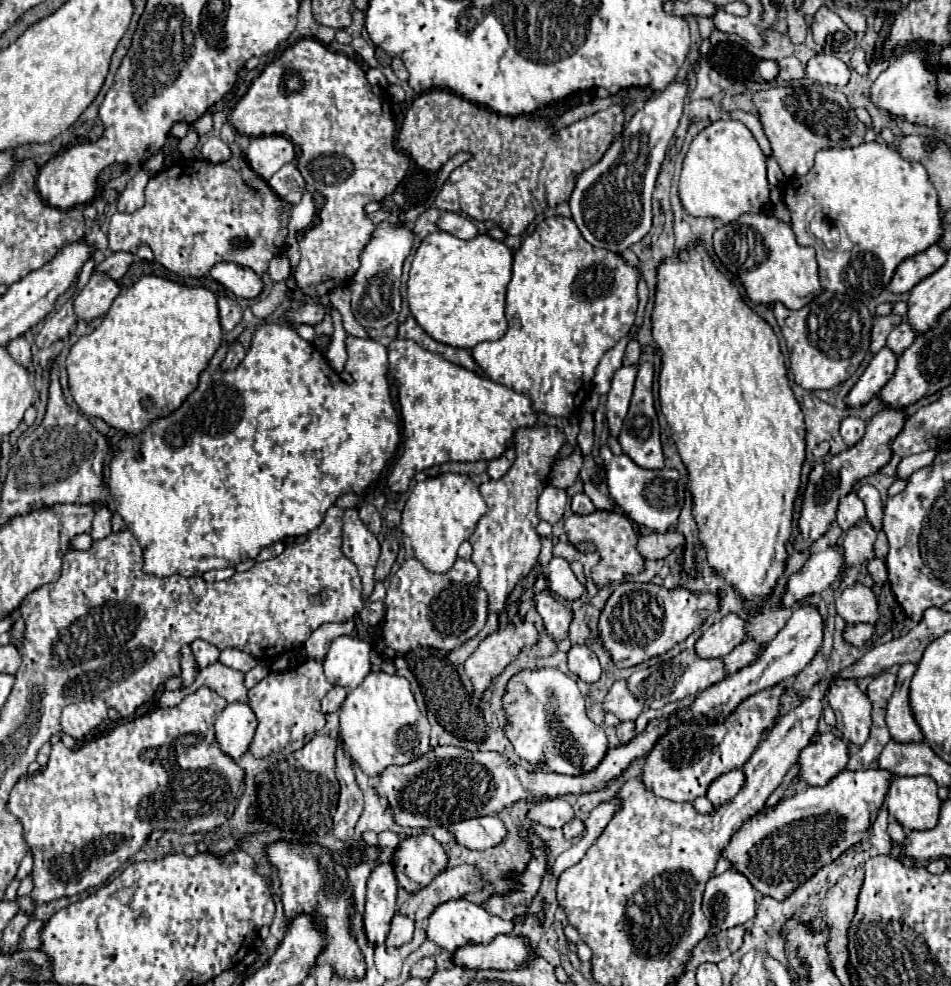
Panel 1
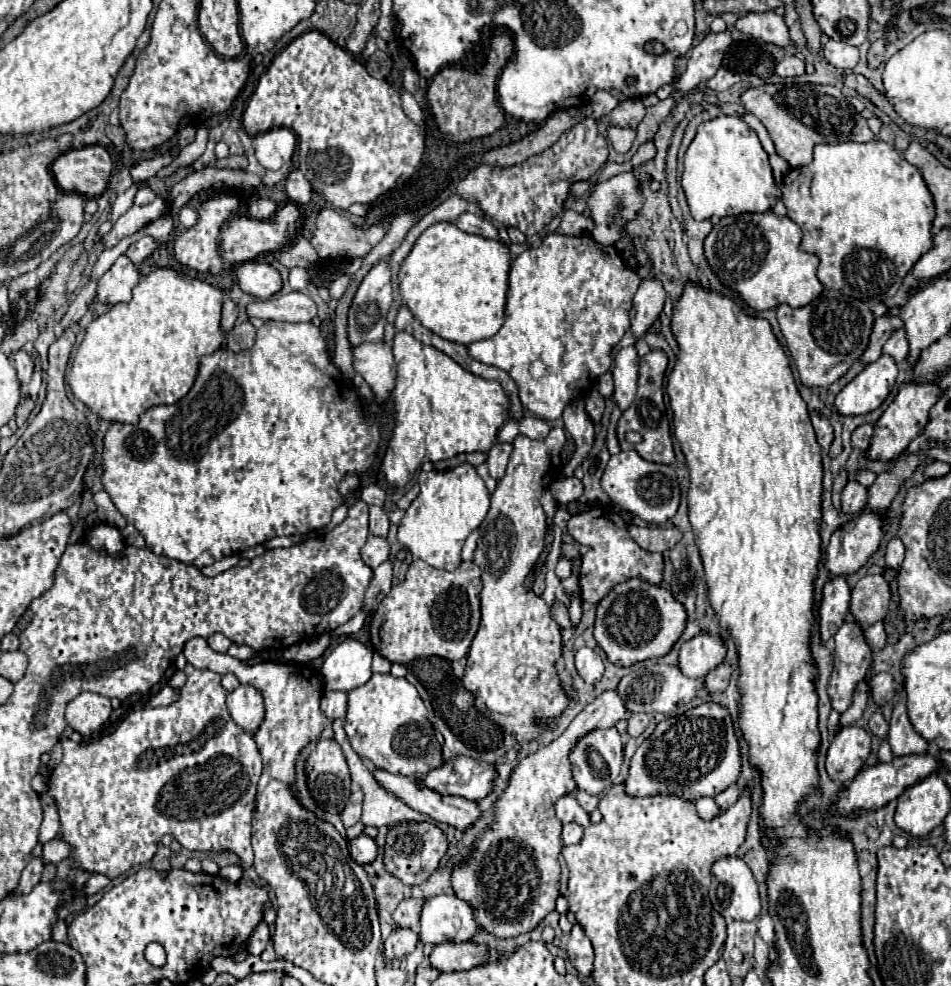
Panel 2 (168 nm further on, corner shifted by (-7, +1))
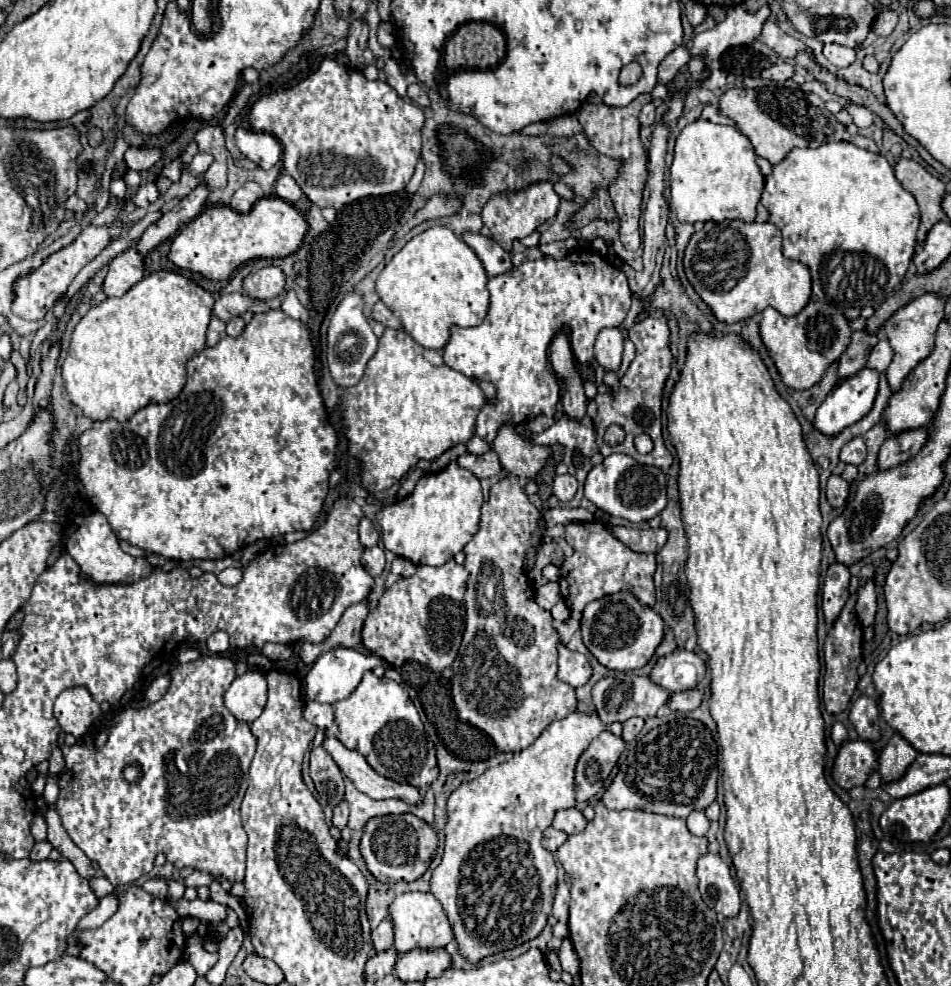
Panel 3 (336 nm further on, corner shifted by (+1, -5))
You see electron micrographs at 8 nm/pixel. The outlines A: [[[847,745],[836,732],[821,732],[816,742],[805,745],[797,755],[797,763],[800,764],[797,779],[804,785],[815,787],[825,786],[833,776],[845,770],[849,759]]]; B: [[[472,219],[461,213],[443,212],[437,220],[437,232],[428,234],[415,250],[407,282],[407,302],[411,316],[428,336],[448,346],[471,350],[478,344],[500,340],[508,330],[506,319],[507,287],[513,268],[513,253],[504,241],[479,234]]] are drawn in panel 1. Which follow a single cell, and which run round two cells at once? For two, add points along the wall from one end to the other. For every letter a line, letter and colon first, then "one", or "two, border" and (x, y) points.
A: one
B: two, border (438, 231), (447, 231), (462, 239), (470, 239), (478, 234)

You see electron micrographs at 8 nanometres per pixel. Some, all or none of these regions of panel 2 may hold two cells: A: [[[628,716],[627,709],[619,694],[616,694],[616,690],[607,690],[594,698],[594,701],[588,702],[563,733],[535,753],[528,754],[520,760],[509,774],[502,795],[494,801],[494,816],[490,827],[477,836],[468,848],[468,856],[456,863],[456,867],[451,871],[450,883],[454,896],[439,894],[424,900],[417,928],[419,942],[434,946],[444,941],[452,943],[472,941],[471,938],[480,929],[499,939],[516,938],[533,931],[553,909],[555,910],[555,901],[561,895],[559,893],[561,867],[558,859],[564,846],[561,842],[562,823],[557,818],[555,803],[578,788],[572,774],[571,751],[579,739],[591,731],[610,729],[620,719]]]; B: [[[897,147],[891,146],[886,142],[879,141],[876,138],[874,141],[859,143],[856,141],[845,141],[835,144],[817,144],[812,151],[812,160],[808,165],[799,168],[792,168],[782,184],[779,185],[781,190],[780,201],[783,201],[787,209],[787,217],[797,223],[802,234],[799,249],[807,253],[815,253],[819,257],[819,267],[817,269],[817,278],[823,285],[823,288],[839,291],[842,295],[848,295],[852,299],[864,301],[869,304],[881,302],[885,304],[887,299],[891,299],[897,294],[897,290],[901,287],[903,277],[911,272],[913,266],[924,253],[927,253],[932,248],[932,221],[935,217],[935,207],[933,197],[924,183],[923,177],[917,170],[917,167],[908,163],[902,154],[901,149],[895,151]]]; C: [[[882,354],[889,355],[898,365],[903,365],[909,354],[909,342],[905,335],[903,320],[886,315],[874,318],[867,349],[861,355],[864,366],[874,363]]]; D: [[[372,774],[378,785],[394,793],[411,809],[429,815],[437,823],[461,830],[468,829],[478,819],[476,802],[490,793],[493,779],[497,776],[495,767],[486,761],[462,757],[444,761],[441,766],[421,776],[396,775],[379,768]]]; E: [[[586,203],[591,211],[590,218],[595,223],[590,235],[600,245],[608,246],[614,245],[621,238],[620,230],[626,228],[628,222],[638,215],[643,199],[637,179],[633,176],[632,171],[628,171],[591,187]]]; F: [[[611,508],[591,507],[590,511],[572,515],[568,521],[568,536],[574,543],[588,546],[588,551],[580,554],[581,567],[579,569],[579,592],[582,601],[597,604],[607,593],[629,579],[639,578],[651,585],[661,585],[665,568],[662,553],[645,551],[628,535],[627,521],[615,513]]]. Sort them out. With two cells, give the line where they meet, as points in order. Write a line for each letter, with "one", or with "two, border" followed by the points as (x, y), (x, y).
A: two, border (454, 896), (461, 898), (471, 907), (474, 920), (480, 928)
B: one
C: two, border (903, 328), (898, 328), (886, 339), (881, 347), (882, 353)
D: two, border (418, 776), (422, 783), (432, 787), (441, 794), (463, 796), (475, 802)
E: one
F: one

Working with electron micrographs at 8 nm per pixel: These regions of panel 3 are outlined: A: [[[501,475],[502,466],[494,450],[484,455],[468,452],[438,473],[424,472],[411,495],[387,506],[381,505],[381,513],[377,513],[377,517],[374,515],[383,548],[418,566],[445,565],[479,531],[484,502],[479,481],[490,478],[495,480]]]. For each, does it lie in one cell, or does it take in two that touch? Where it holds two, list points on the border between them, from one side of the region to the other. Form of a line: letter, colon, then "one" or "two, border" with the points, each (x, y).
A: two, border (456, 460), (460, 466), (468, 468), (480, 479)

